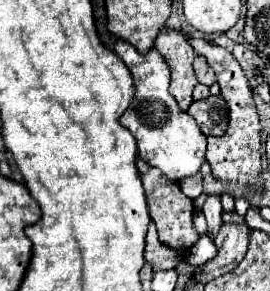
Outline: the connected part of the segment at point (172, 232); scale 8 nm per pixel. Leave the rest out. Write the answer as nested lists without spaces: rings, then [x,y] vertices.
[[[150,168],[150,172],[142,174],[142,184],[144,184],[144,192],[148,198],[148,206],[150,206],[150,216],[156,224],[160,242],[178,252],[184,252],[192,244],[196,244],[200,236],[192,226],[194,206],[192,206],[192,200],[180,190],[180,186],[176,182],[170,182],[158,168]]]

